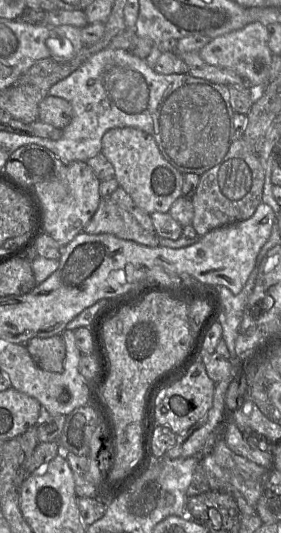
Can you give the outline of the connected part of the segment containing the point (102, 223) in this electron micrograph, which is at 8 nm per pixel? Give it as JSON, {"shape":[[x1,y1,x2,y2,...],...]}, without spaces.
{"shape":[[102,197,96,212,84,227,83,232,109,233,148,247,159,246,160,239,156,233,145,230,127,210,113,203,110,198]]}

